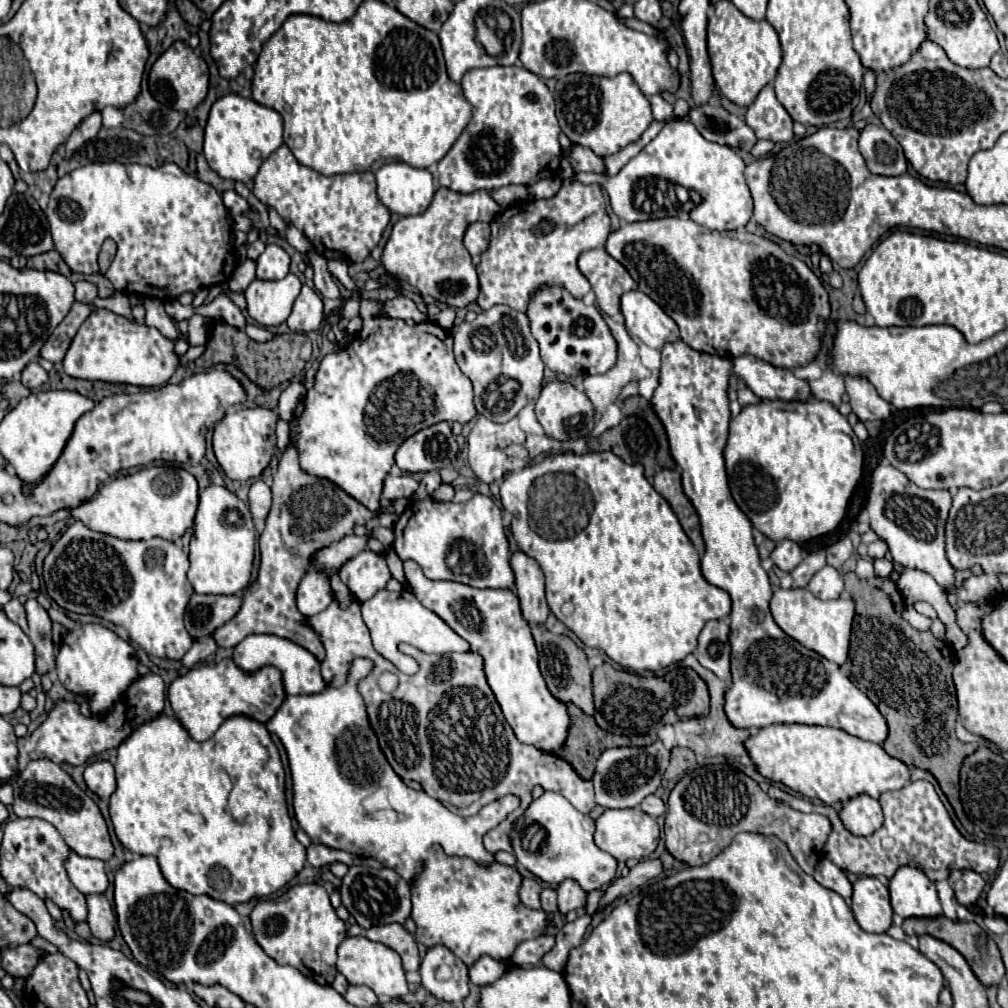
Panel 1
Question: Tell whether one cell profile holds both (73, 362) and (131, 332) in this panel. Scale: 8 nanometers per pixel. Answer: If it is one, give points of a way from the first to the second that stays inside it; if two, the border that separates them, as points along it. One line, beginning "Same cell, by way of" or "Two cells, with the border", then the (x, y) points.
Same cell, by way of (78, 373), (128, 350)

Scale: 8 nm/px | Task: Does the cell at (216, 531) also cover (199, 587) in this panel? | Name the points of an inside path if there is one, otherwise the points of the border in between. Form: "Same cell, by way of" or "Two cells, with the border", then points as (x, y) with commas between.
Same cell, by way of (215, 585)

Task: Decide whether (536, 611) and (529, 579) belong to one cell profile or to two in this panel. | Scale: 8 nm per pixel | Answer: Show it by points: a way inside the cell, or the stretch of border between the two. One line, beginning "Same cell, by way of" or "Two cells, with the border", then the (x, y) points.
Same cell, by way of (534, 600)

